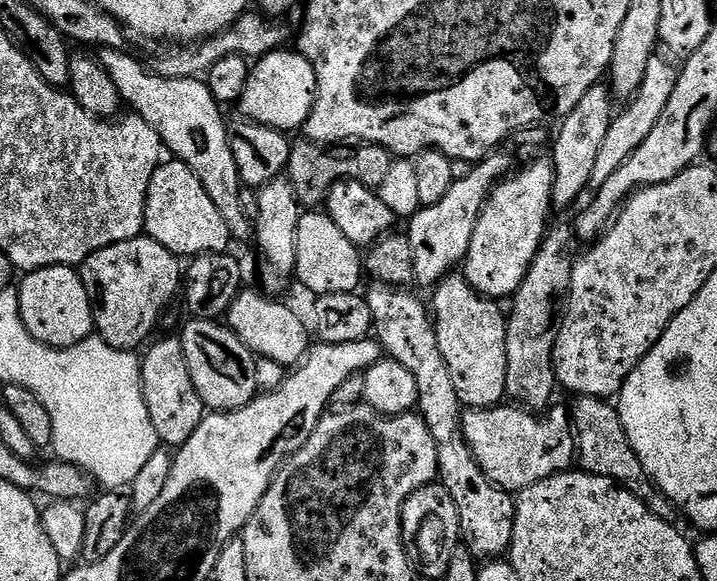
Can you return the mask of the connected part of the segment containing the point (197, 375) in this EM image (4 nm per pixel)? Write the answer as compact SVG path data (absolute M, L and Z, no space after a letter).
M195 318L189 321L178 338L186 354L190 378L194 378L194 390L198 390L198 398L202 398L205 409L233 412L246 406L258 394L254 382L257 357L223 323Z

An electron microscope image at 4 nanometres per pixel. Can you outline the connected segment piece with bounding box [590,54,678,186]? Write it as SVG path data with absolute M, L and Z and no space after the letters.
M660 54L650 58L646 65L646 74L642 77L642 86L638 86L638 94L621 107L624 108L621 112L619 109L613 115L610 130L606 130L606 138L598 149L596 165L590 173L593 185L598 186L602 182L607 182L614 175L614 170L618 170L618 166L622 166L622 162L626 162L626 158L630 158L630 154L634 154L634 150L638 150L638 146L646 142L647 136L658 123L658 118L662 118L662 110L666 110L670 102L670 94L674 94L677 75L677 65L671 59Z

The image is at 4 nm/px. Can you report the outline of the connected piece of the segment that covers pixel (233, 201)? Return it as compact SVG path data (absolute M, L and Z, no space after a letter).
M102 48L99 49L98 59L100 65L110 74L114 86L118 86L118 94L125 105L128 104L135 115L141 116L160 135L160 143L165 149L172 151L171 155L177 160L181 160L206 186L206 194L210 194L210 202L218 206L218 214L226 222L229 233L240 240L244 240L253 235L254 224L251 219L244 217L244 200L240 197L242 185L238 174L238 162L234 162L234 154L230 154L230 138L228 137L228 124L222 113L222 105L216 101L214 94L210 94L207 83L203 79L194 76L183 76L182 78L170 78L167 74L160 76L156 72L151 72L148 68L143 68L134 57L124 48Z

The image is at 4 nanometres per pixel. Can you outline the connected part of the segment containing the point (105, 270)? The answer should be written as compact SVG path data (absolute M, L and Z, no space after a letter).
M141 234L132 240L118 242L90 254L78 271L86 286L86 294L92 303L92 323L100 339L110 346L125 350L139 349L139 344L151 334L160 320L160 315L168 308L172 299L177 299L182 288L182 264L178 257L166 250L166 246L158 246L146 234Z

